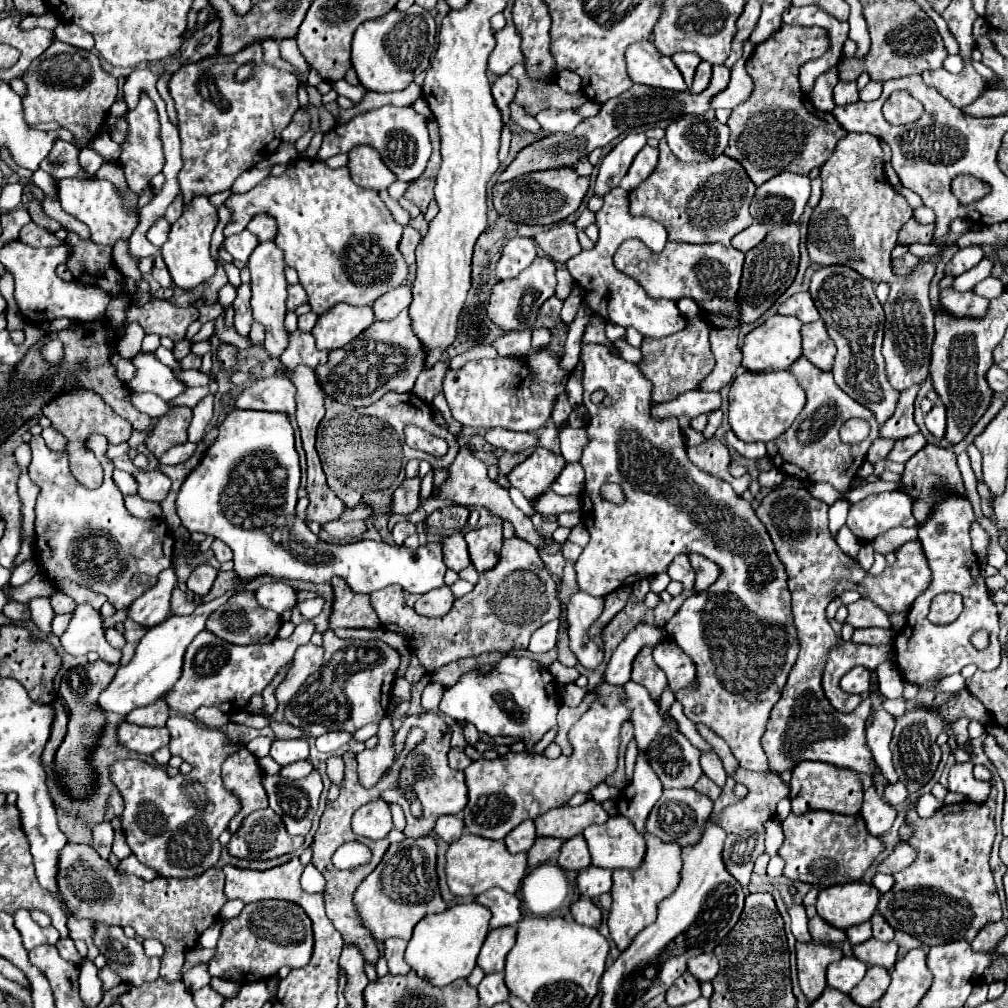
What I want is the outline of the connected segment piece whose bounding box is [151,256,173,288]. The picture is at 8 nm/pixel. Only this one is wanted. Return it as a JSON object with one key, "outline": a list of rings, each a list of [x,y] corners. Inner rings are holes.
{"outline":[[[155,256],[155,262],[153,262],[153,270],[151,270],[153,278],[163,286],[163,288],[171,288],[173,282],[171,282],[171,276],[167,274],[167,266],[163,262],[161,256]]]}

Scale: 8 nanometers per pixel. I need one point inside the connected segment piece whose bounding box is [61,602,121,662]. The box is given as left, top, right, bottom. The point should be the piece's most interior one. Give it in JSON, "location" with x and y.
{"location":[85,633]}

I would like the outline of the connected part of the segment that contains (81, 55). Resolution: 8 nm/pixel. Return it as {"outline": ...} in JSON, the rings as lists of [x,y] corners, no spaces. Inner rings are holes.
{"outline":[[[55,40],[23,74],[29,92],[23,98],[27,122],[59,122],[85,144],[99,134],[111,104],[117,100],[117,78],[101,68],[97,54]]]}

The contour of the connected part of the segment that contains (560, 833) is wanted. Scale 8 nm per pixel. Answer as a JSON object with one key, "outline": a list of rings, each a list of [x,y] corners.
{"outline":[[[587,800],[581,806],[559,806],[535,818],[537,836],[553,836],[559,840],[569,840],[581,834],[591,824],[607,822],[609,814],[595,800]]]}

